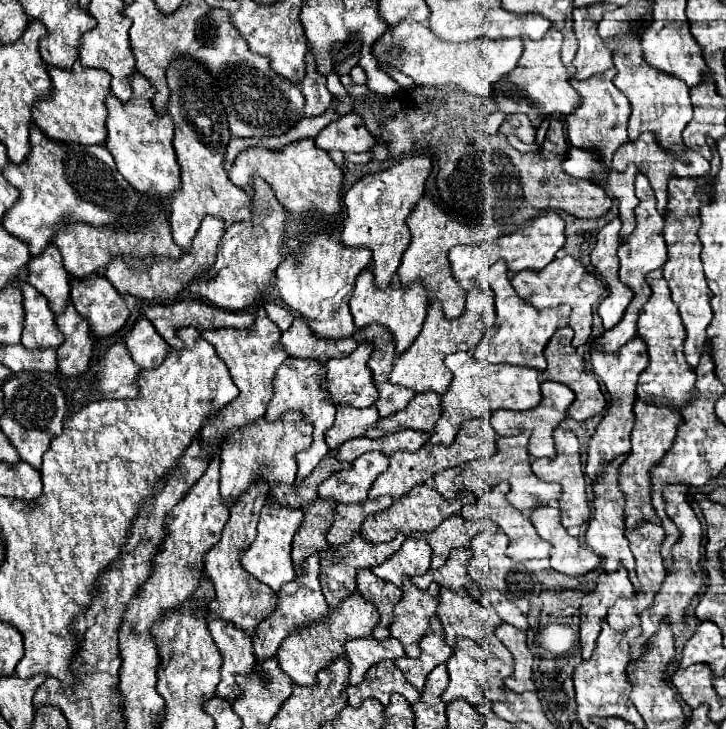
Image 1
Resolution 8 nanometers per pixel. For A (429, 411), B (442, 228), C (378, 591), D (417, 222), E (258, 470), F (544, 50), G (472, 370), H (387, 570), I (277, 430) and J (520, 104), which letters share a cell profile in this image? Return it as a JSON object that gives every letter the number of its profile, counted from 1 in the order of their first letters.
{"A":1,"B":2,"C":3,"D":2,"E":4,"F":5,"G":6,"H":7,"I":4,"J":5}

